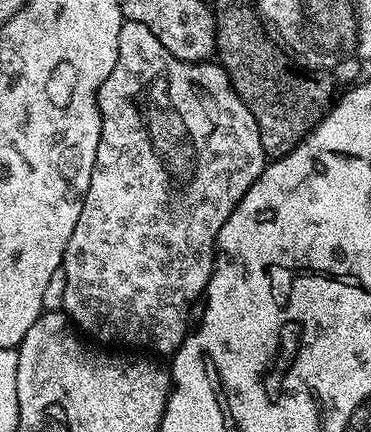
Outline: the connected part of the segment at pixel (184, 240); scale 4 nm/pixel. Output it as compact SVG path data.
M125 20L122 30L118 34L118 62L114 62L114 70L110 70L110 78L106 78L106 82L102 82L102 86L96 91L96 104L100 108L98 154L94 158L94 170L90 174L90 186L86 190L86 198L82 202L82 214L78 214L78 226L74 226L74 234L70 234L70 242L66 242L63 263L63 267L66 270L66 292L63 311L67 312L69 320L72 321L73 325L75 325L85 337L91 338L93 341L101 340L101 342L96 341L101 345L116 346L112 344L129 344L129 346L132 347L129 349L132 350L144 350L140 348L149 348L152 352L168 352L167 354L175 354L182 346L185 336L189 335L190 332L190 324L188 328L188 311L191 310L192 303L194 303L196 299L199 301L201 297L205 295L208 283L212 277L212 269L216 266L216 239L222 230L222 226L226 226L226 218L230 218L234 206L244 197L246 190L250 190L250 186L254 186L254 182L259 178L264 169L266 157L262 150L262 138L258 134L258 122L254 122L254 114L250 114L250 110L244 105L242 98L238 98L238 94L232 89L230 78L220 63L201 62L198 64L191 64L185 60L174 58L174 54L170 54L170 50L166 50L166 46L162 46L162 42L158 42L158 38L154 38L154 34L150 34L150 30L146 30L146 26L142 26L142 22L134 22L133 20Z

